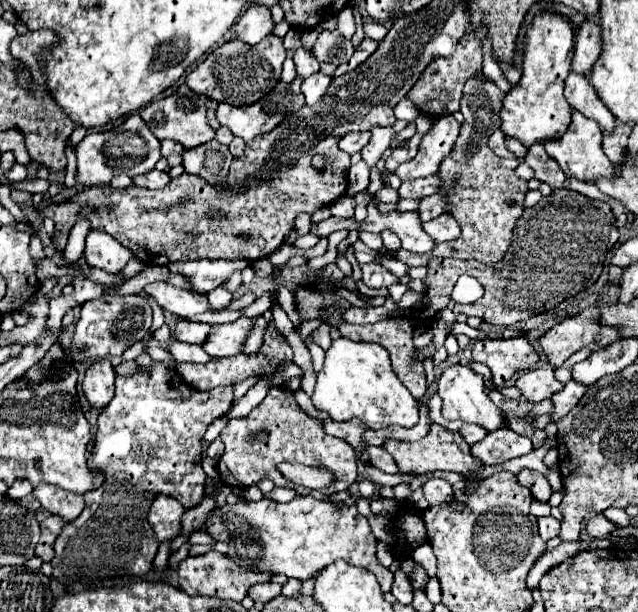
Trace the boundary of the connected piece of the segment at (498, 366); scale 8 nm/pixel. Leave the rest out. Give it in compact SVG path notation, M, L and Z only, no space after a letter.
M525 337L485 339L473 343L473 361L485 363L493 371L495 385L507 385L517 369L531 369L539 355Z

